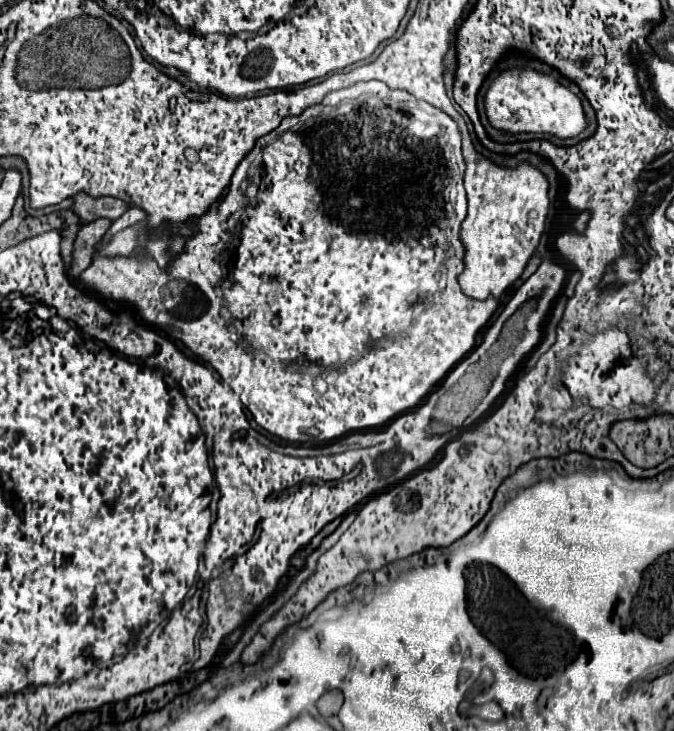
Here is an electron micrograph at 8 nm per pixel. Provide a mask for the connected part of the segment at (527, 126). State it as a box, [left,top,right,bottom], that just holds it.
[485,70,585,138]

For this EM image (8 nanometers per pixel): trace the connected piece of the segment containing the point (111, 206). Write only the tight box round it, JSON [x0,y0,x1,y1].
[73,192,129,224]

